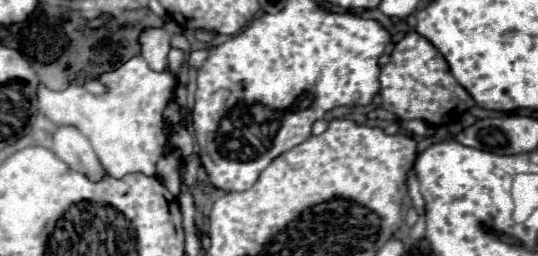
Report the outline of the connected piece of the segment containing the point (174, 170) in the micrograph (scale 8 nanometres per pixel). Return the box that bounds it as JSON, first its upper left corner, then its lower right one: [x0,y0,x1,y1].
[156,155,180,197]

